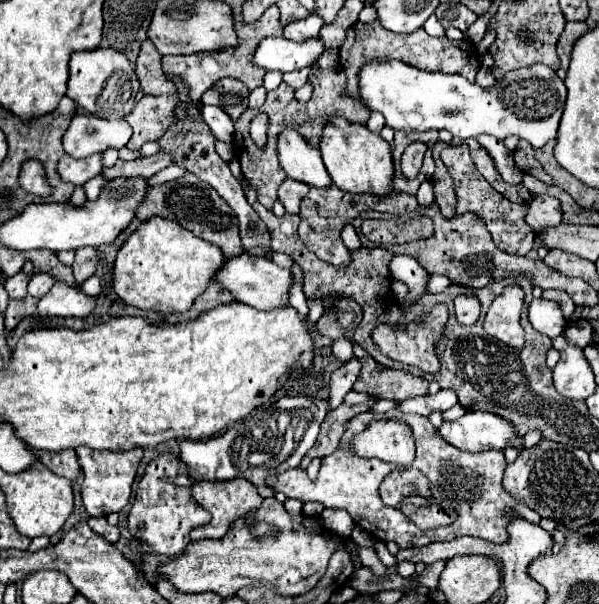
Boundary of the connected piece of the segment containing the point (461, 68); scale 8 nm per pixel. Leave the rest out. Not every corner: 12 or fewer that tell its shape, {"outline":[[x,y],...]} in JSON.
{"outline":[[356,22],[340,46],[346,94],[360,98],[358,72],[372,60],[400,60],[428,72],[476,80],[470,40],[396,34]]}

